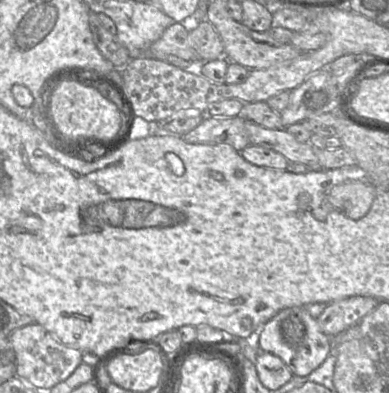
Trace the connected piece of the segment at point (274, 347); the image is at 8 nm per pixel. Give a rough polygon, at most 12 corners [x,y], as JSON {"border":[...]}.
{"border":[[306,307],[279,311],[260,329],[260,351],[307,376],[333,350]]}

